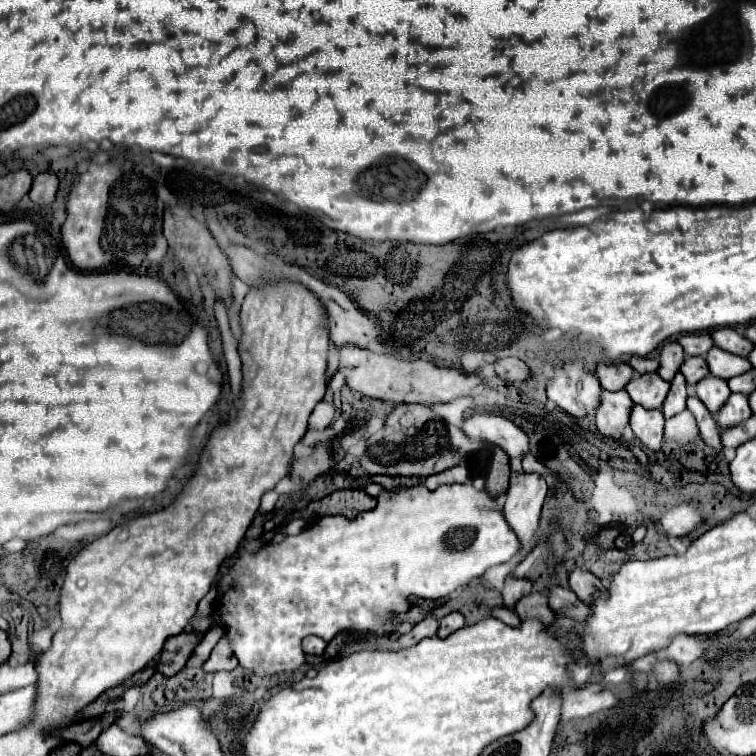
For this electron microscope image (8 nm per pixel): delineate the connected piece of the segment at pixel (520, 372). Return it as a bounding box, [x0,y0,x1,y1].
[494,357,530,383]

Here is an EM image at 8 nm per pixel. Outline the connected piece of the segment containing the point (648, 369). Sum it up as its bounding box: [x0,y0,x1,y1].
[628,357,658,373]

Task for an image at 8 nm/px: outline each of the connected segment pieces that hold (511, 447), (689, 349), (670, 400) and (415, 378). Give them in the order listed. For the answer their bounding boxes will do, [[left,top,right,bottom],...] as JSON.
[[462,413,528,457],[678,333,714,355],[662,373,686,417],[340,345,482,407]]

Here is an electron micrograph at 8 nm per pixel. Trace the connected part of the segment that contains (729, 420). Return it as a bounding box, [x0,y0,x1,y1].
[716,393,752,427]

